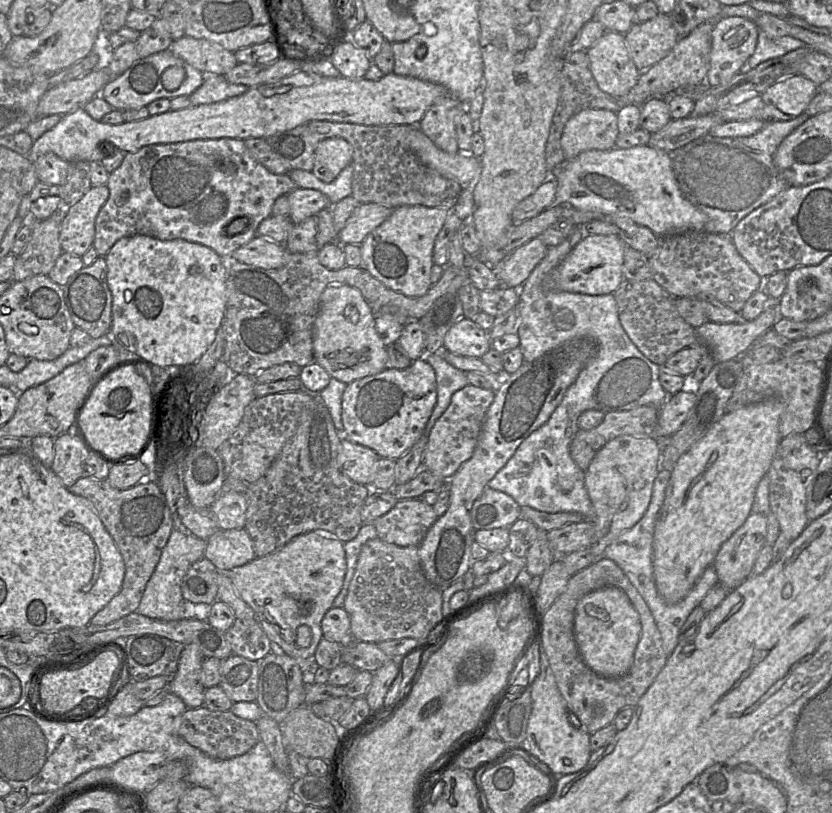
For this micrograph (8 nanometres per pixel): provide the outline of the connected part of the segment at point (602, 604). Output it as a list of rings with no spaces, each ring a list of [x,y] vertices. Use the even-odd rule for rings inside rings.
[[[607,586],[583,596],[575,608],[574,636],[585,664],[596,674],[619,678],[629,672],[641,637],[640,617],[627,594],[618,587]]]

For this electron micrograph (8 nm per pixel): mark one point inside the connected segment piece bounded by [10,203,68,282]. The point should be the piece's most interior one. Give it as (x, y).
(43, 249)

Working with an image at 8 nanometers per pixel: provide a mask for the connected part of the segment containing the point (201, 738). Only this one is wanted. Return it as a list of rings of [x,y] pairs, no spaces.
[[[204,706],[187,709],[182,715],[179,735],[190,745],[214,759],[227,760],[243,755],[260,740],[256,723],[242,719],[228,711],[212,711]]]

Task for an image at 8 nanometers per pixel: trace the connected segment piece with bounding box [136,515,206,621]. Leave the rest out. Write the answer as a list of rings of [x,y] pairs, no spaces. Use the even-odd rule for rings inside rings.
[[[173,515],[173,530],[162,550],[160,560],[148,581],[137,613],[149,618],[172,621],[185,618],[181,583],[193,563],[204,557],[206,541],[187,532],[177,515]]]

